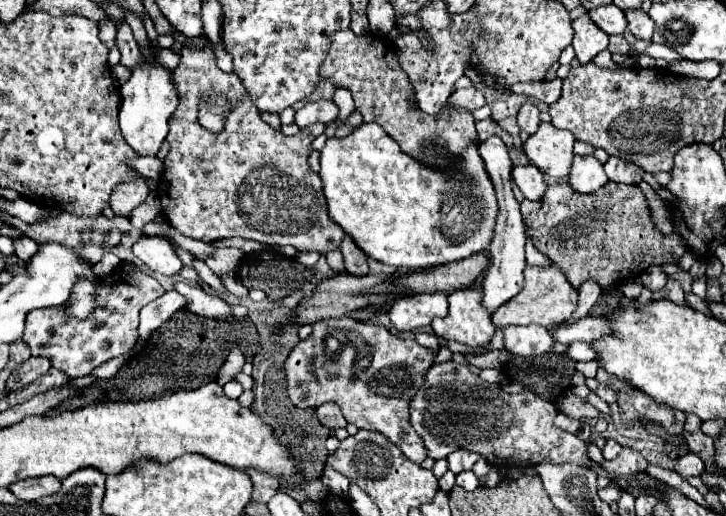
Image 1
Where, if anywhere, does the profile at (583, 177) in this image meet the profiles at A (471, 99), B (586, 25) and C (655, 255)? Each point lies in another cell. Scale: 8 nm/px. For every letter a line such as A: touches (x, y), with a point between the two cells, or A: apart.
A: apart
B: apart
C: touches (582, 192)

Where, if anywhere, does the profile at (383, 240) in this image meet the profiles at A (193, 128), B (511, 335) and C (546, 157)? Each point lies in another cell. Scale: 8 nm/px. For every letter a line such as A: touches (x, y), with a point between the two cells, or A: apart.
A: touches (326, 206)
B: apart
C: apart

